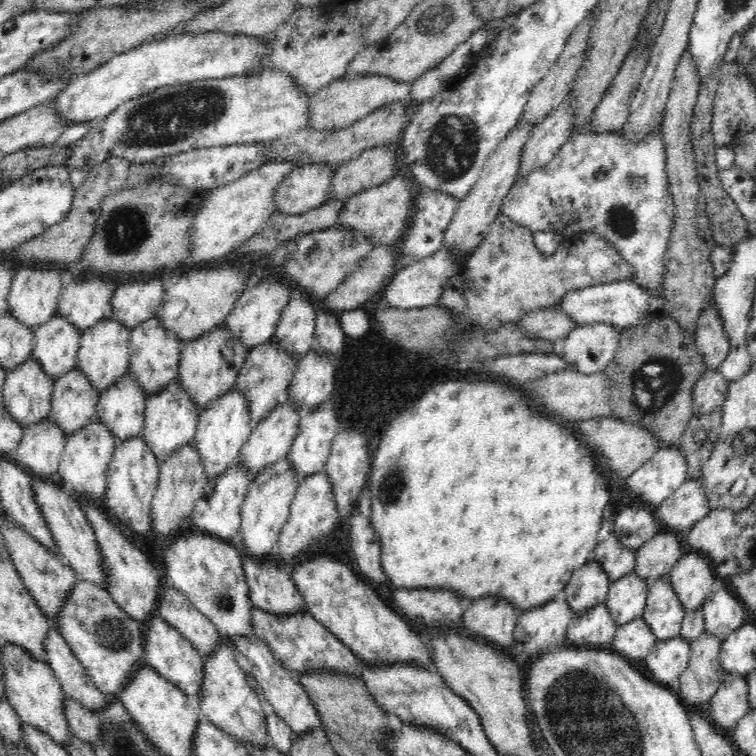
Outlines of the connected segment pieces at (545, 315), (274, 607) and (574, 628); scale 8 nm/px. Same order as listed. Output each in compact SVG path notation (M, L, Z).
M557 305L528 313L519 320L517 325L526 336L550 341L565 338L577 326L571 316L566 316L566 313L562 312Z
M240 556L253 607L274 615L294 615L307 611L288 568L261 564L252 556Z
M598 604L588 611L573 614L567 628L566 645L584 649L611 648L618 627L608 606Z

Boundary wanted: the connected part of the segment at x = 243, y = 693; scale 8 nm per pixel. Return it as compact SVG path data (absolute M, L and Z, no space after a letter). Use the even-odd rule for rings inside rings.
M223 644L216 652L212 652L203 660L204 680L202 680L200 694L197 697L203 718L212 721L218 728L232 735L245 746L274 747L272 739L269 738L268 723L262 711L262 701L248 685L246 673L236 663L231 648Z

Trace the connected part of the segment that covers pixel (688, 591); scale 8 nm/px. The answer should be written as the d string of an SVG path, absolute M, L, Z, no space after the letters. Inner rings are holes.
M698 551L682 555L670 576L674 593L686 613L699 610L714 592L714 568Z

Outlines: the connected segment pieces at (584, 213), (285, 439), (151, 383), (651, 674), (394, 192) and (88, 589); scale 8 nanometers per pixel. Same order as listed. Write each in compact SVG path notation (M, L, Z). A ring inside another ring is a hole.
M662 128L653 129L653 134L649 139L644 139L639 143L633 143L624 137L622 131L617 131L617 133L603 133L595 134L588 132L586 134L579 134L576 138L568 139L561 147L559 152L550 160L549 164L538 168L535 172L528 173L528 176L524 178L517 178L515 183L512 185L511 192L508 192L502 200L500 206L500 212L502 215L508 216L512 219L512 222L518 223L519 226L523 228L528 228L532 235L536 232L552 231L562 233L563 236L569 237L577 233L590 233L596 232L600 239L608 241L613 247L620 253L620 256L624 260L628 261L628 264L633 270L633 275L631 276L631 281L647 288L648 290L653 290L653 294L663 290L662 284L664 284L664 272L666 272L664 256L668 250L668 244L671 240L671 231L674 225L675 217L675 203L673 202L673 196L669 192L668 179L666 173L666 150L665 144L662 140Z
M289 397L285 401L278 402L276 408L264 416L264 420L254 424L254 428L240 449L240 461L248 468L250 476L254 479L260 474L260 469L268 464L276 462L281 458L287 457L291 446L299 431L299 411L295 409Z
M152 317L134 328L130 339L129 373L138 380L146 398L156 392L164 391L170 382L176 379L181 359L180 340L178 340L163 324Z
M682 636L669 639L668 641L658 641L654 646L654 649L650 651L650 654L644 658L644 664L646 664L646 672L644 672L644 674L646 674L650 680L654 680L654 682L660 682L660 684L670 684L670 687L674 688L672 684L677 684L679 676L688 666L690 655L690 644L688 644Z
M392 178L380 186L355 194L346 200L336 225L348 231L362 233L372 241L374 247L399 244L414 212L417 188L410 180Z
M86 580L78 581L73 586L64 602L64 607L54 618L52 626L55 626L56 630L63 636L74 655L78 657L80 664L86 669L86 673L90 675L94 685L103 693L117 696L124 688L124 684L128 684L128 680L132 680L132 672L136 672L144 661L144 623L134 620L122 608L119 608L106 589Z

